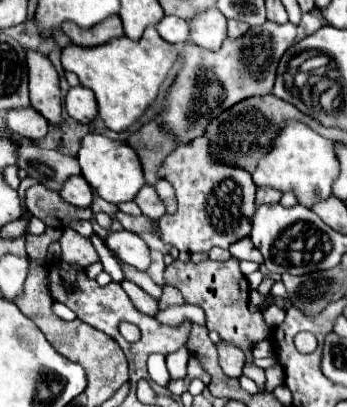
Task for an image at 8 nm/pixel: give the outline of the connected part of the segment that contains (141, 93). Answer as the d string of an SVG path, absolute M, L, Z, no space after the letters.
M153 26L145 28L141 40L129 40L127 36L117 42L105 42L97 50L81 50L81 46L67 44L61 54L61 64L67 72L79 76L81 86L95 92L99 104L99 116L105 126L123 132L145 112L145 108L157 98L157 90L163 84L169 68L175 64L179 52L175 44L165 42Z

